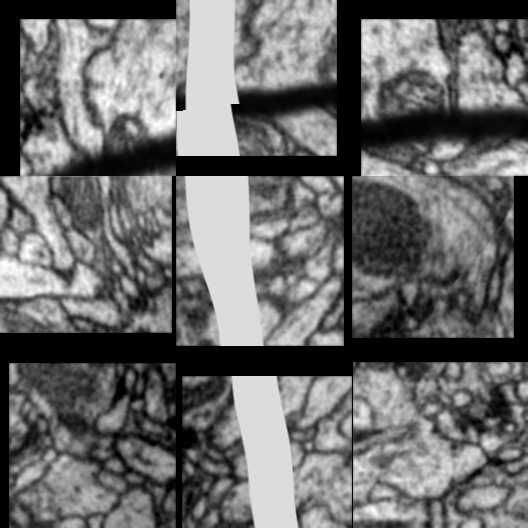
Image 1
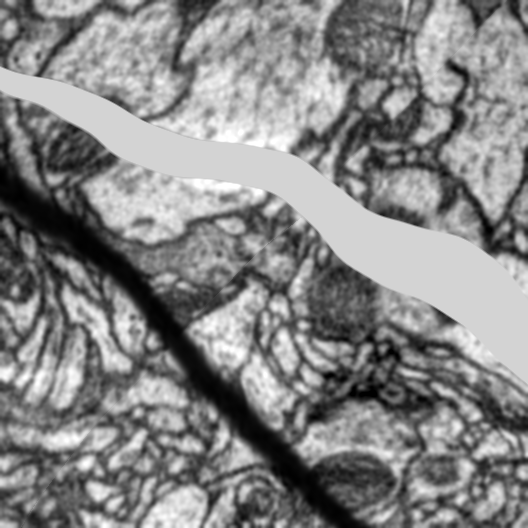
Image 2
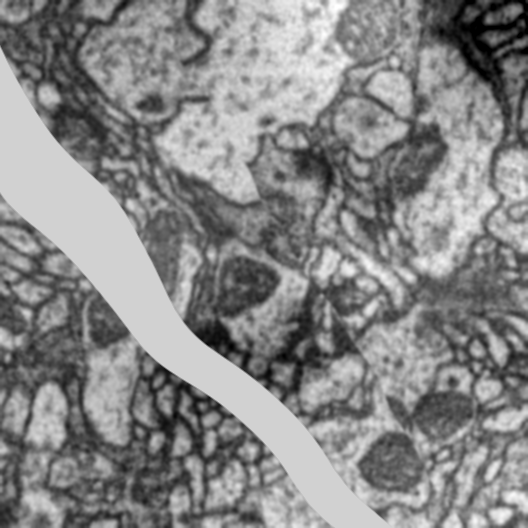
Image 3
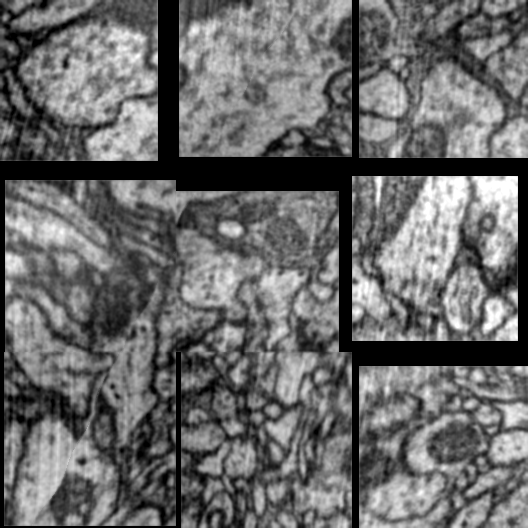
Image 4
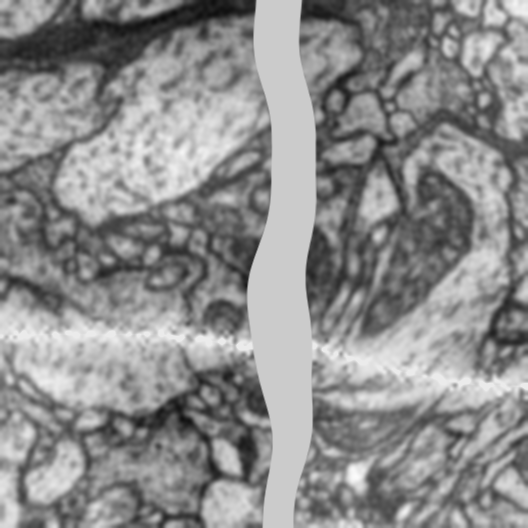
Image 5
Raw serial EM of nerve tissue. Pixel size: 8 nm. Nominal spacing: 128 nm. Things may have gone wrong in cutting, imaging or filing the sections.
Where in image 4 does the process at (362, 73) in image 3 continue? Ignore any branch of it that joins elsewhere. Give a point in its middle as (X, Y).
(343, 81)

